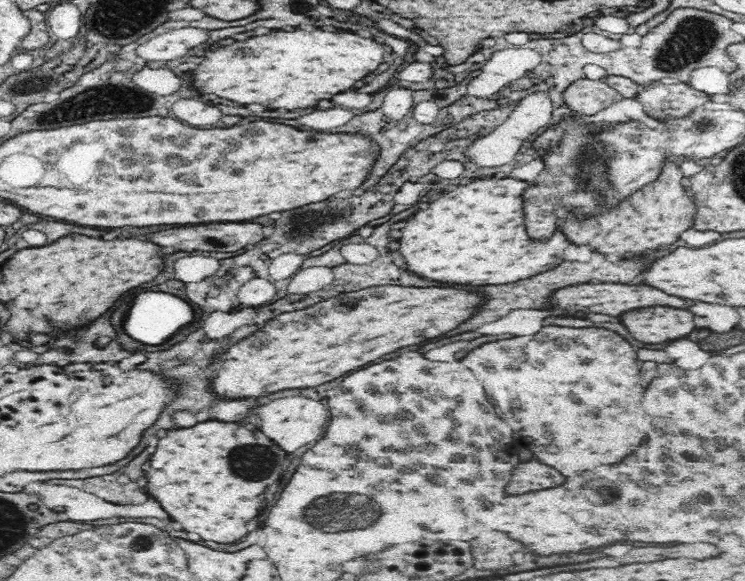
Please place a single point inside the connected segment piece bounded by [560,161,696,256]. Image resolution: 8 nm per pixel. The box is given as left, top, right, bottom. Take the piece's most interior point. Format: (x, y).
(656, 216)

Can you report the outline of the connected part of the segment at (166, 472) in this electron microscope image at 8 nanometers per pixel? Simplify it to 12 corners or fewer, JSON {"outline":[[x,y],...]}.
{"outline":[[262,430],[166,432],[148,492],[232,544],[298,466]]}

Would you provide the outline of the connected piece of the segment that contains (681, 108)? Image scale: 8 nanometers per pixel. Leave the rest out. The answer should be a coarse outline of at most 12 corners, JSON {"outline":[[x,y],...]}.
{"outline":[[656,81],[636,98],[651,117],[678,119],[709,94],[689,83]]}

